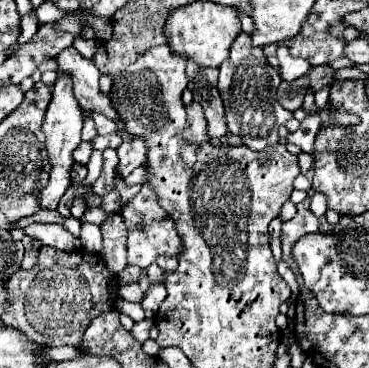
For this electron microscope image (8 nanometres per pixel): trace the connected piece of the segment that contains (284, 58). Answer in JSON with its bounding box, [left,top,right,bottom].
[277,47,309,79]

